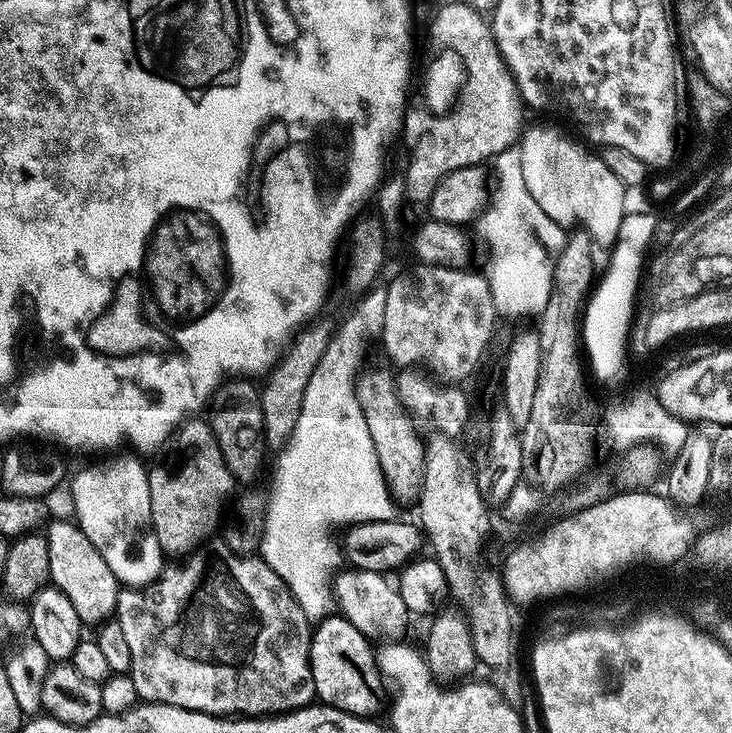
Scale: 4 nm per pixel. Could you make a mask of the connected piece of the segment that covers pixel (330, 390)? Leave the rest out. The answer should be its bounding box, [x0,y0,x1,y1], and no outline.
[258,287,398,622]

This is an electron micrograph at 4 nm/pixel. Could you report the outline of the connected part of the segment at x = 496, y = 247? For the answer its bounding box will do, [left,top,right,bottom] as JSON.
[474,146,566,320]

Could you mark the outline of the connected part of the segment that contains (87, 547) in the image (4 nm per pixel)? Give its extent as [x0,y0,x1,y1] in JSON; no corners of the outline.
[46,519,122,625]

